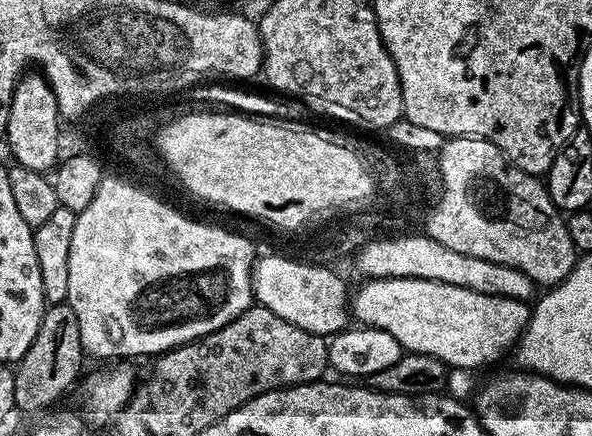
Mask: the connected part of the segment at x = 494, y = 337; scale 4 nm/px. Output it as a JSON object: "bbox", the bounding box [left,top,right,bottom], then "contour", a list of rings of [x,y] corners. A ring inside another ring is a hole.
{"bbox":[350,277,530,371],"contour":[[[377,277],[363,282],[360,290],[350,297],[350,313],[361,326],[384,329],[394,339],[398,339],[401,350],[410,353],[430,355],[444,362],[452,369],[476,371],[479,365],[492,361],[503,349],[511,350],[519,342],[528,328],[530,305],[528,301],[519,301],[498,295],[482,295],[466,287],[454,287],[441,281],[426,279],[406,279],[405,277]]]}

